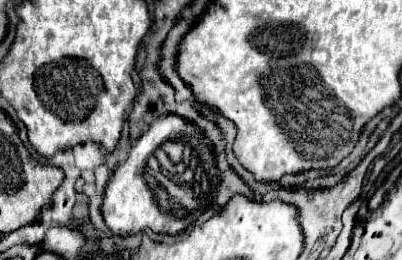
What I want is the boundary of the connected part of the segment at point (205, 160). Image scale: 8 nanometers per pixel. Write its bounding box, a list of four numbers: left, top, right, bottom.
[102,115,220,235]

